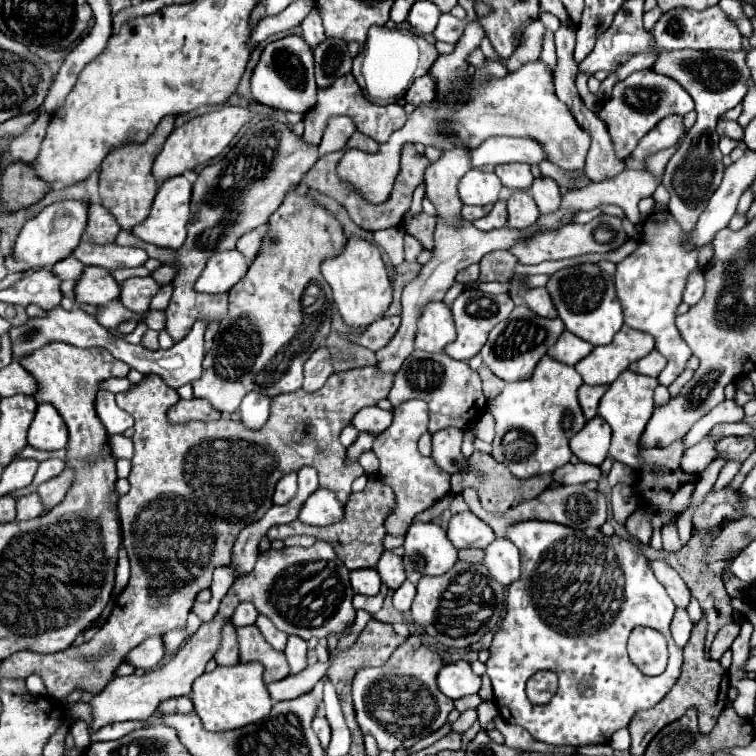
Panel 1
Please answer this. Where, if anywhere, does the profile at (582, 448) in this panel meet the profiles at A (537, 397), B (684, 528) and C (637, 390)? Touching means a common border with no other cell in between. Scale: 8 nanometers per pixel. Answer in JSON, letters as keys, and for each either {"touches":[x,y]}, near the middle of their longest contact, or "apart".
{"A":{"touches":[573,436]},"B":"apart","C":{"touches":[610,431]}}

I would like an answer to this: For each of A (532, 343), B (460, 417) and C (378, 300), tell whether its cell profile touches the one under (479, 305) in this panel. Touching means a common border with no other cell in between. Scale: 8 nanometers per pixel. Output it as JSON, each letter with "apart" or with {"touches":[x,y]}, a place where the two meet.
{"A":{"touches":[493,327]},"B":{"touches":[454,357]},"C":"apart"}

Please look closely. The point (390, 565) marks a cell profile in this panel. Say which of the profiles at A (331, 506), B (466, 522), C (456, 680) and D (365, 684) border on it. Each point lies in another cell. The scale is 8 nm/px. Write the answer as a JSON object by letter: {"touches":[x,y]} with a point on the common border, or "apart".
{"A":"apart","B":"apart","C":"apart","D":"apart"}

